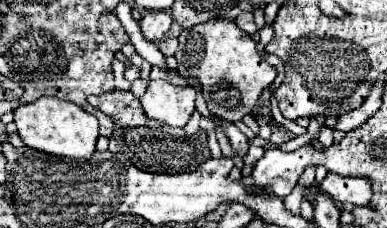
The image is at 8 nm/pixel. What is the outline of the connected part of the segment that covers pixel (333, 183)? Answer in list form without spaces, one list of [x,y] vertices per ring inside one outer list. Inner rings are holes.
[[[329,172],[319,184],[321,192],[331,194],[337,202],[351,202],[355,206],[365,206],[371,200],[371,186],[365,178],[339,176]]]

